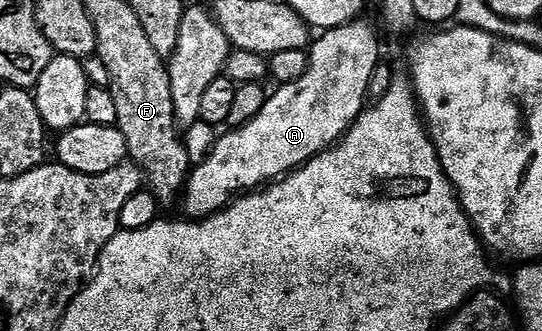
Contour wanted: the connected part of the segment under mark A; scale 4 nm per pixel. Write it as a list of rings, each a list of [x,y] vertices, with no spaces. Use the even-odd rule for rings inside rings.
[[[354,21],[351,23],[343,23],[339,27],[333,27],[330,31],[321,31],[320,34],[312,40],[311,46],[308,48],[307,54],[309,57],[309,64],[303,73],[303,77],[299,77],[299,81],[294,83],[283,83],[276,88],[277,92],[270,94],[265,100],[263,109],[259,109],[259,113],[255,113],[255,117],[251,117],[251,121],[247,121],[241,127],[235,127],[226,130],[226,135],[222,134],[215,143],[213,150],[201,163],[196,164],[189,173],[188,181],[183,190],[183,203],[185,201],[185,211],[190,220],[196,221],[199,219],[206,219],[208,215],[214,215],[216,211],[222,211],[228,207],[234,199],[238,198],[242,193],[252,193],[278,179],[283,175],[289,174],[291,171],[302,167],[307,161],[311,161],[319,153],[323,153],[328,147],[332,147],[345,136],[351,129],[351,125],[360,117],[361,112],[367,106],[369,99],[369,86],[371,85],[371,73],[375,73],[375,65],[382,62],[383,55],[381,55],[381,43],[377,40],[377,35],[373,32],[373,27],[366,21]]]

